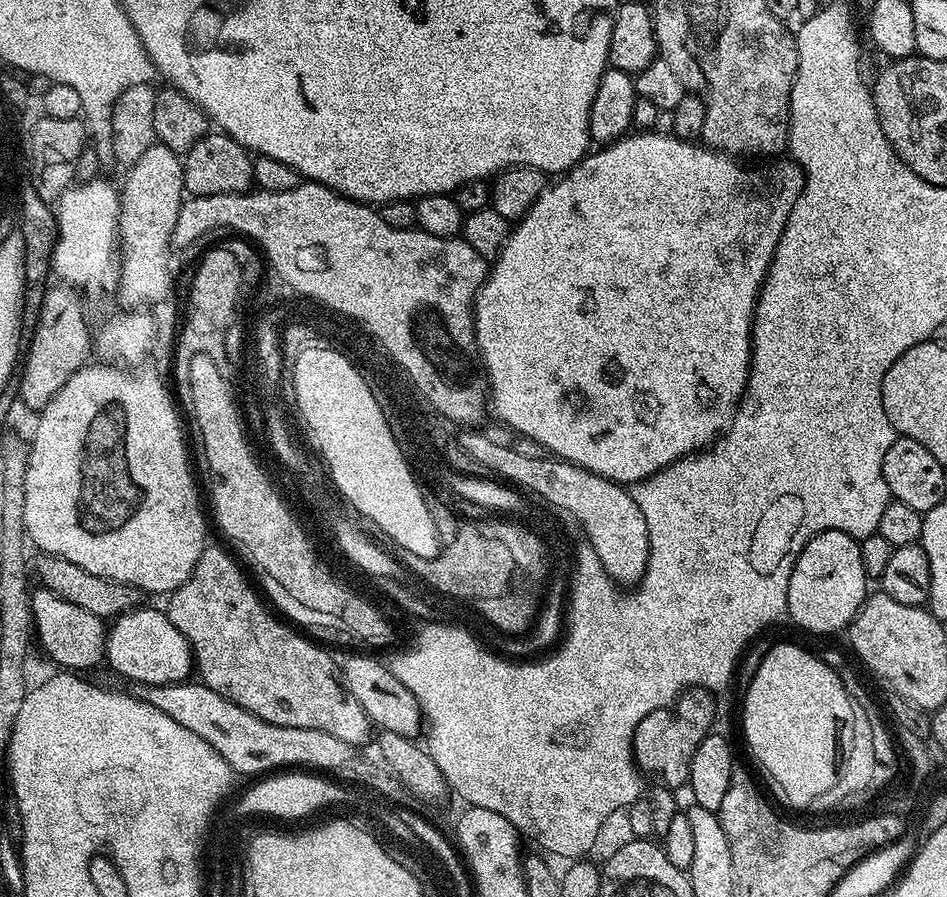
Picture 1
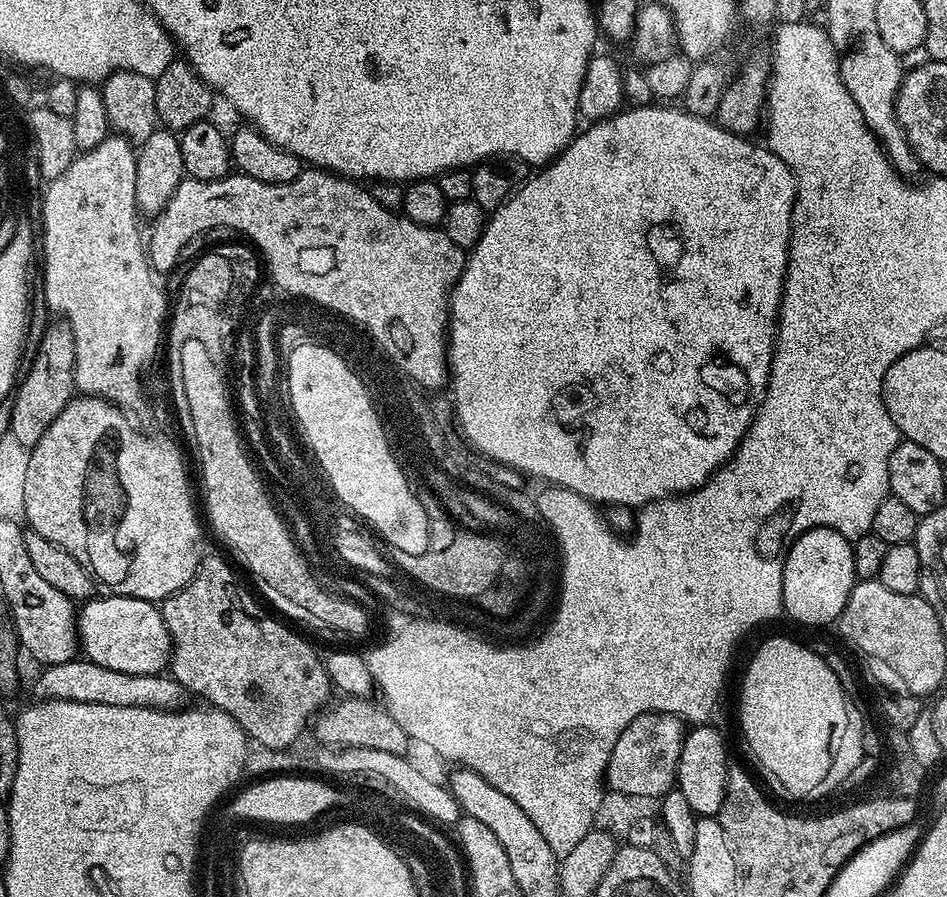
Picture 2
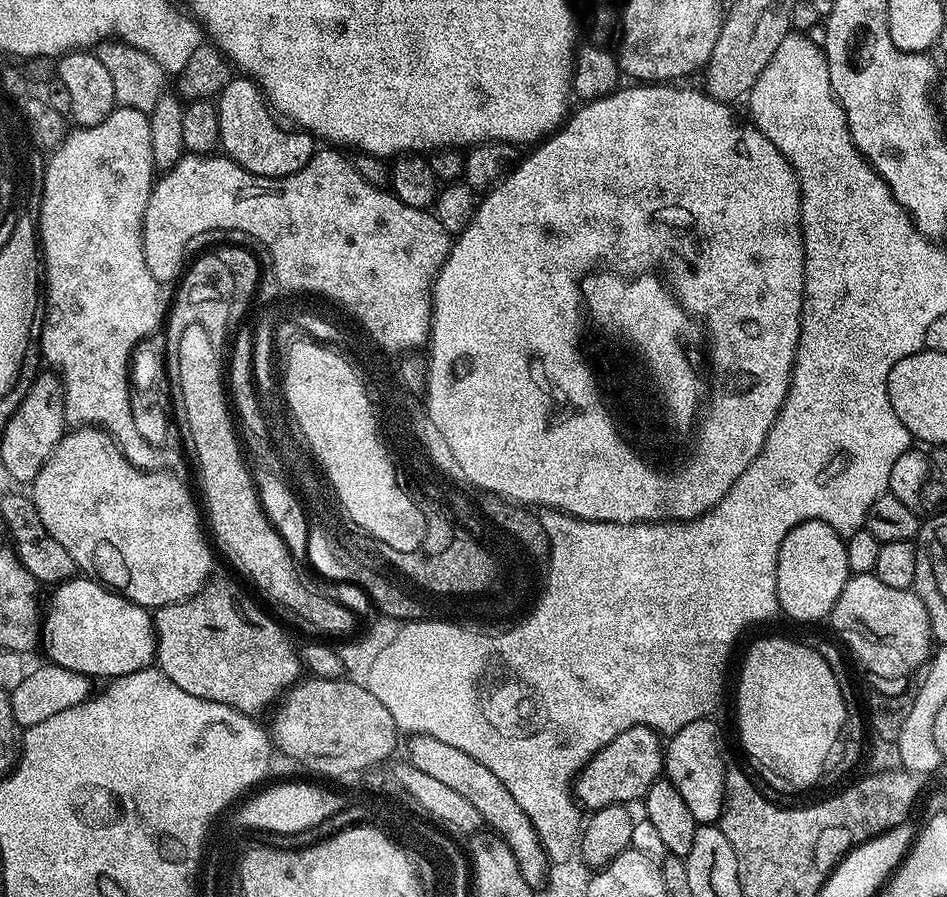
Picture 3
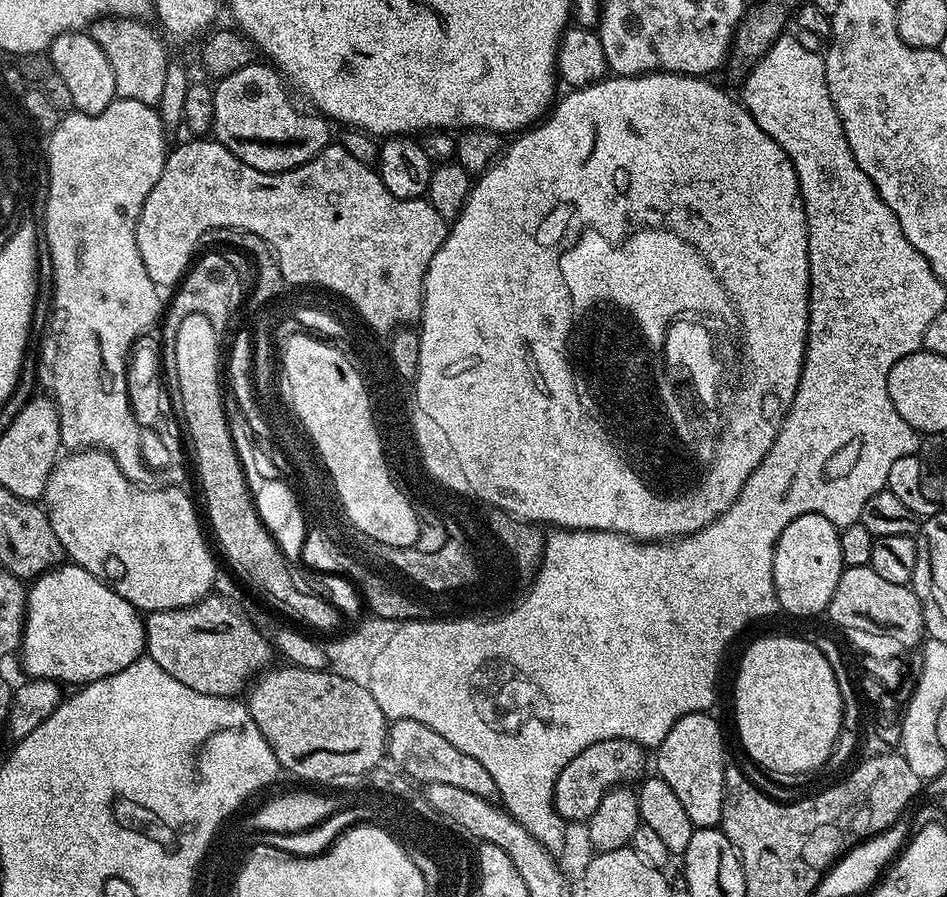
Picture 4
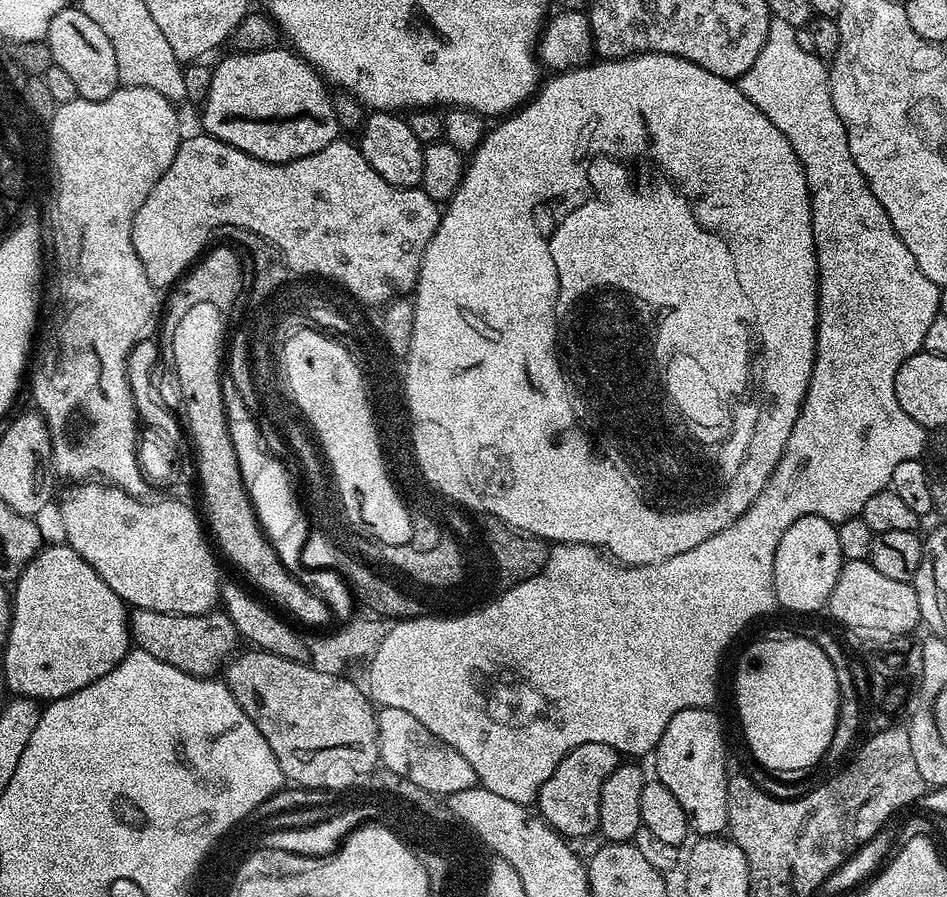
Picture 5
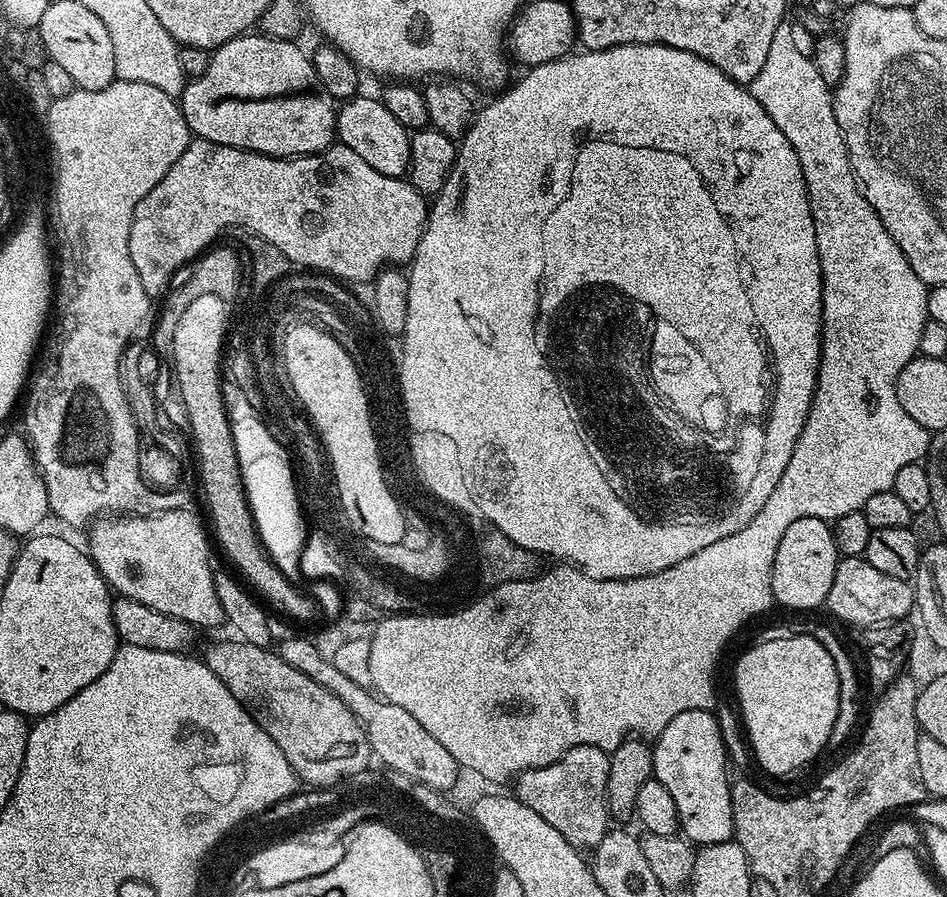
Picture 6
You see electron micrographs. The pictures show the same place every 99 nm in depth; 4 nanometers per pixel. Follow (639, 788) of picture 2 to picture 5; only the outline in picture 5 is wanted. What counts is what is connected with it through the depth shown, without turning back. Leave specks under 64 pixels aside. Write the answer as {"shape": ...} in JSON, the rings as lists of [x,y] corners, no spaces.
{"shape":[[[586,742],[570,750],[570,754],[558,762],[558,770],[542,782],[540,793],[535,798],[535,807],[540,807],[538,812],[544,823],[565,838],[595,833],[600,826],[598,798],[602,794],[602,782],[606,782],[606,778],[610,778],[612,771],[621,763],[621,753],[602,742]]]}

